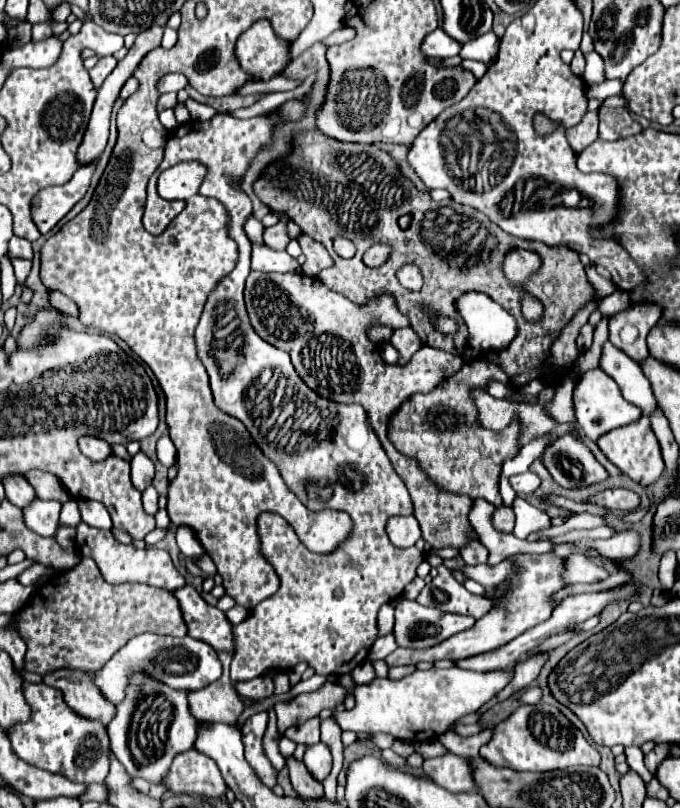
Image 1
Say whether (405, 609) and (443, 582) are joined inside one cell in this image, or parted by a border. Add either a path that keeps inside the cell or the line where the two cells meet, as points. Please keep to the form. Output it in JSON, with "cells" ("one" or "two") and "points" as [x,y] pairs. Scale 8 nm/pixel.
{"cells":"two","points":[[416,601],[420,605],[441,609],[442,611],[448,613],[455,613],[458,615],[471,615],[472,617],[475,617],[477,620]]}

